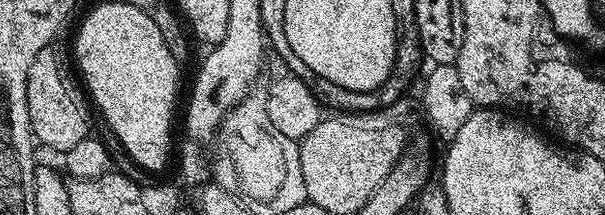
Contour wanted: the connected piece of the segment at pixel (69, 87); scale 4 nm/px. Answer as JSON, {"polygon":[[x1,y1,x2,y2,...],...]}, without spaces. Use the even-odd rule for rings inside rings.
{"polygon":[[59,44,46,46,41,48,41,52,37,52,33,60,33,68,29,68,27,77,27,107,31,133,40,147,48,146,51,150,66,152,92,133,92,111,89,109,84,87,80,85,73,73,72,55,68,51,66,54]]}

